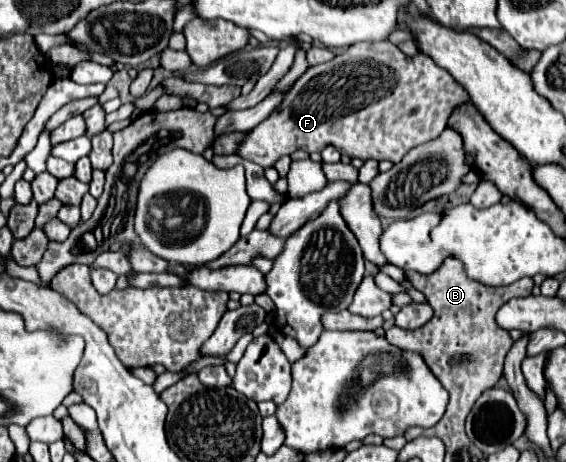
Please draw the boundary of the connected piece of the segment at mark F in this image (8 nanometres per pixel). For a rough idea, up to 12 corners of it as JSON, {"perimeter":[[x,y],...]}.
{"perimeter":[[392,42],[310,66],[236,154],[400,162],[470,102]]}

